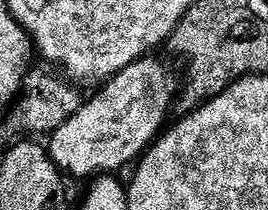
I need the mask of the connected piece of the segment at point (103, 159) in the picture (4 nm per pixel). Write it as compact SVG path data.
M150 54L139 59L104 81L98 87L101 89L90 100L88 97L75 115L52 132L47 140L49 157L62 173L88 178L120 173L124 164L132 165L161 135L167 124L169 107L172 104L174 107L179 92L179 80L155 57Z

